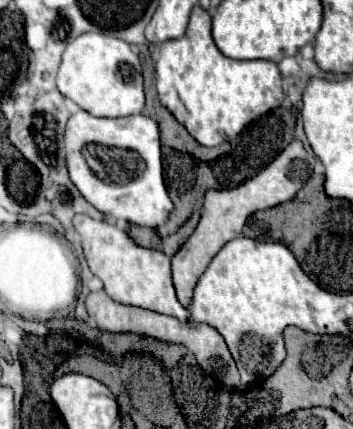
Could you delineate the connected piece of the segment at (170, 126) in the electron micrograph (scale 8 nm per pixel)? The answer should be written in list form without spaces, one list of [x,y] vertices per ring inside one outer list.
[[[145,45],[139,47],[139,57],[143,61],[143,77],[145,77],[145,95],[147,95],[147,103],[145,103],[145,115],[155,119],[159,123],[161,129],[161,143],[177,149],[177,151],[185,151],[201,161],[213,161],[217,157],[221,157],[223,153],[227,153],[231,147],[229,143],[217,145],[217,147],[203,147],[199,145],[189,133],[187,129],[169,113],[167,107],[163,107],[157,99],[157,91],[155,91],[155,67],[153,61],[149,57],[149,49]]]

